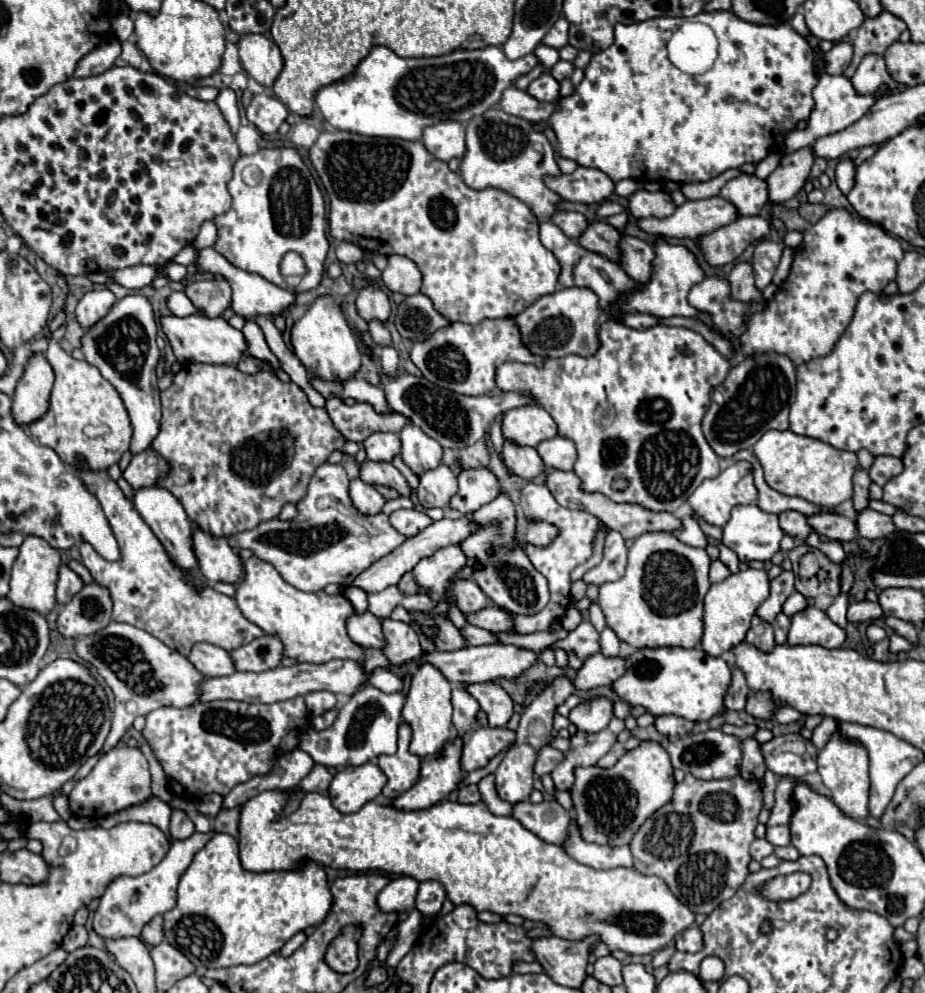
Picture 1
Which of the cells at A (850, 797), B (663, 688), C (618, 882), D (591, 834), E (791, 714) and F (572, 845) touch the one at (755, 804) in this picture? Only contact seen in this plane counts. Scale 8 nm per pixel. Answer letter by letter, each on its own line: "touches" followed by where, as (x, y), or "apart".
A: apart
B: apart
C: touches (667, 887)
D: touches (652, 813)
E: apart
F: touches (631, 855)

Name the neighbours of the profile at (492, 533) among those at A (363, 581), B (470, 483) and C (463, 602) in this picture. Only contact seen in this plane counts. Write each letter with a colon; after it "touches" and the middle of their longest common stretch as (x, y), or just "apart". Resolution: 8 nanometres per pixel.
A: touches (474, 531)
B: touches (487, 503)
C: touches (482, 590)

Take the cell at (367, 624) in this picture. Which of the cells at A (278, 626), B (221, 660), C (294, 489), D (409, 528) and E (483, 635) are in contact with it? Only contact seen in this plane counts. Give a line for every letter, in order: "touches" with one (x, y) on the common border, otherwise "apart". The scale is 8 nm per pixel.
A: touches (348, 635)
B: apart
C: apart
D: apart
E: apart

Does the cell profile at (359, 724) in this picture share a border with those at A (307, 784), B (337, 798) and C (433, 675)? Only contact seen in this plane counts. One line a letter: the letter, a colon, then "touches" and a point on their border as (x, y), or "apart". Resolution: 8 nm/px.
A: touches (324, 766)
B: touches (356, 765)
C: touches (401, 708)

